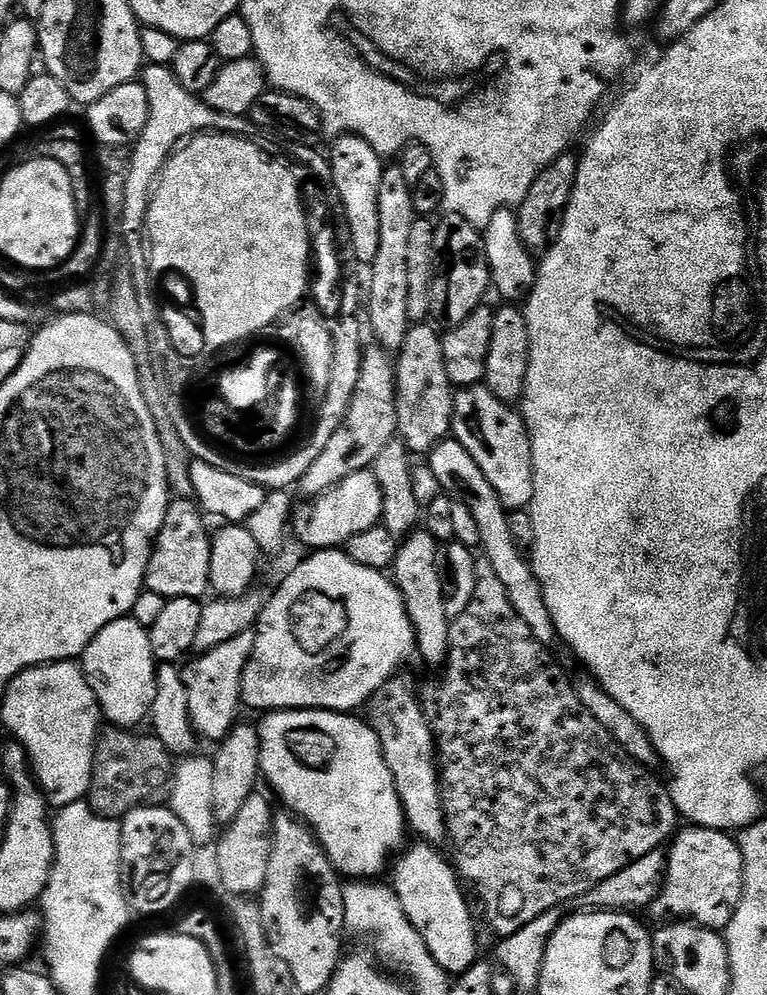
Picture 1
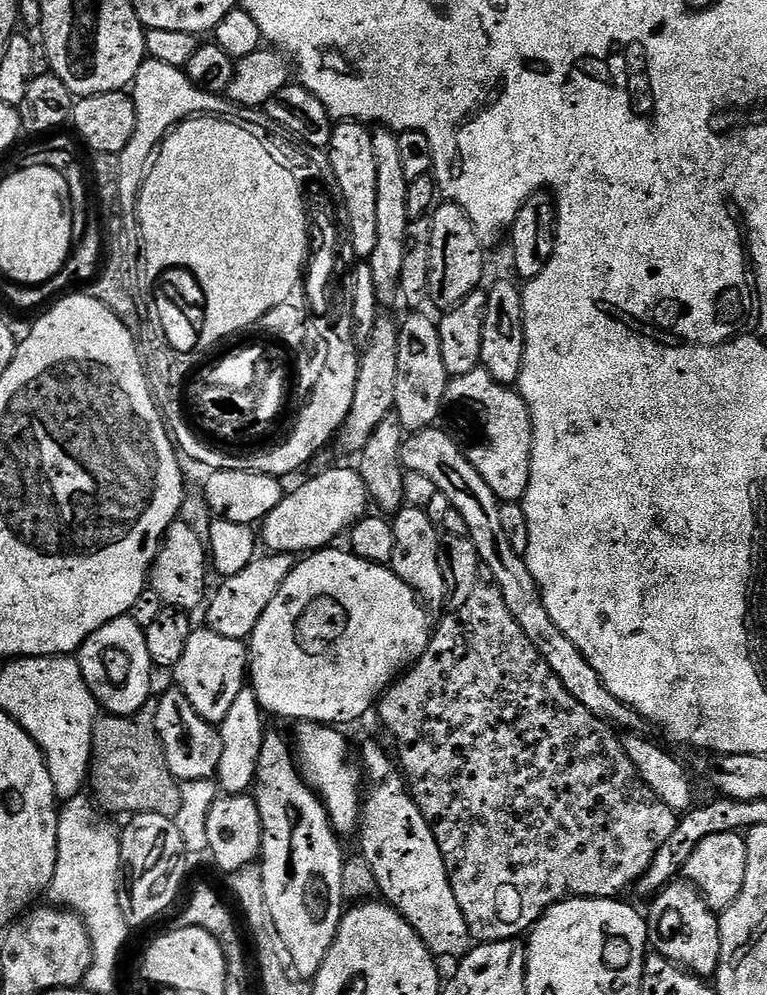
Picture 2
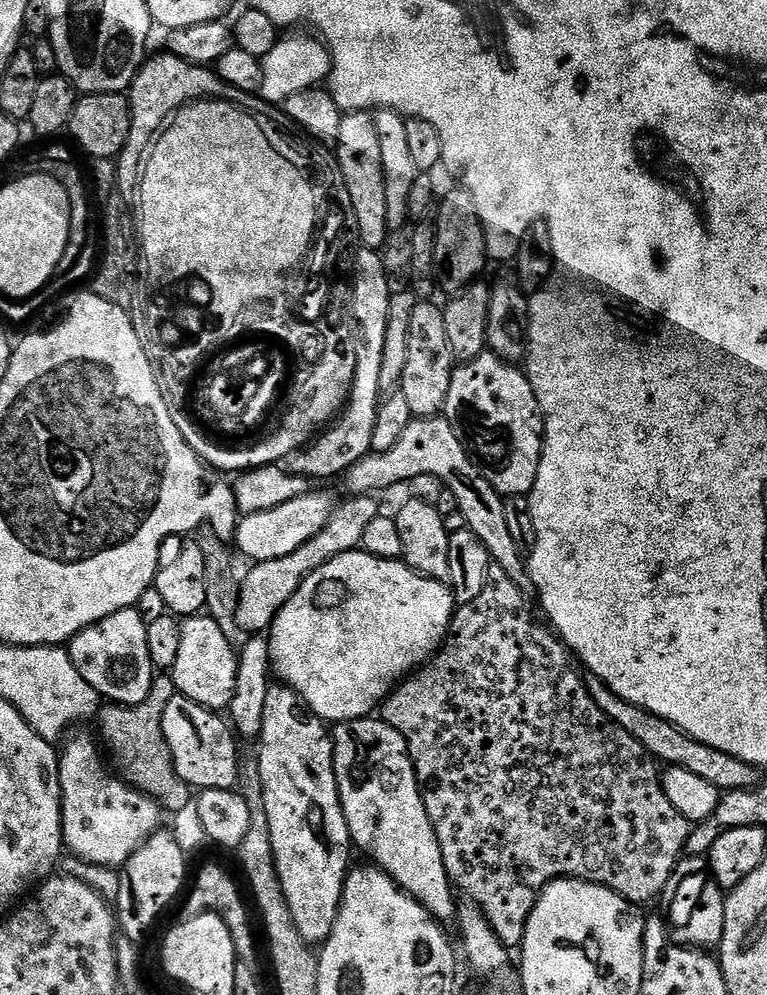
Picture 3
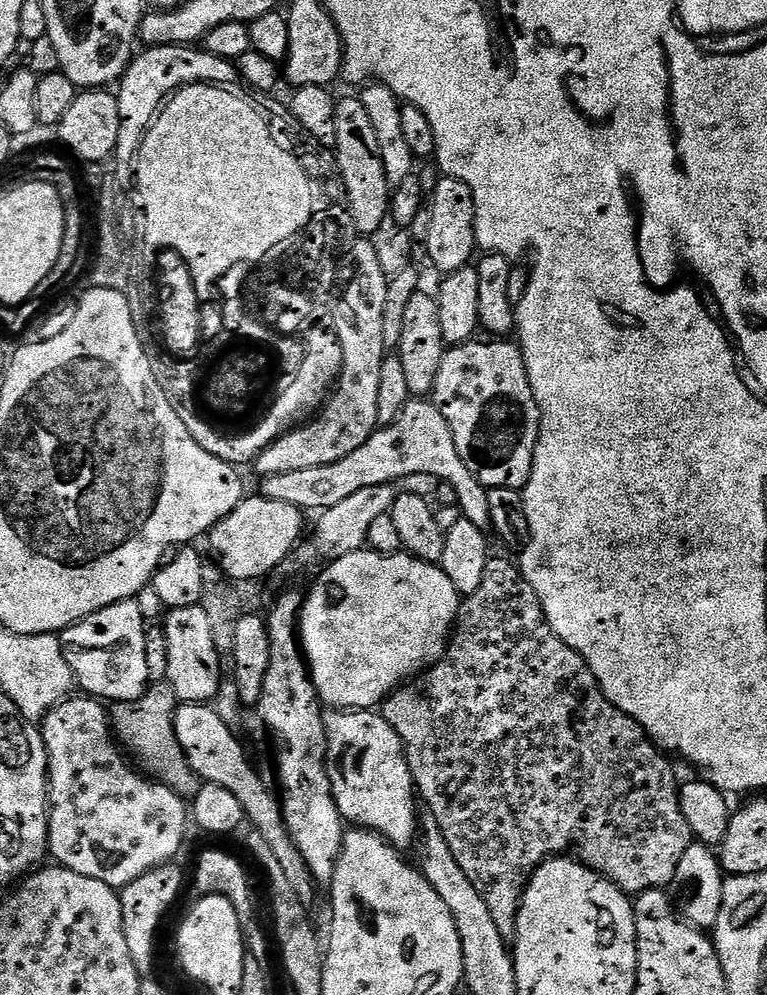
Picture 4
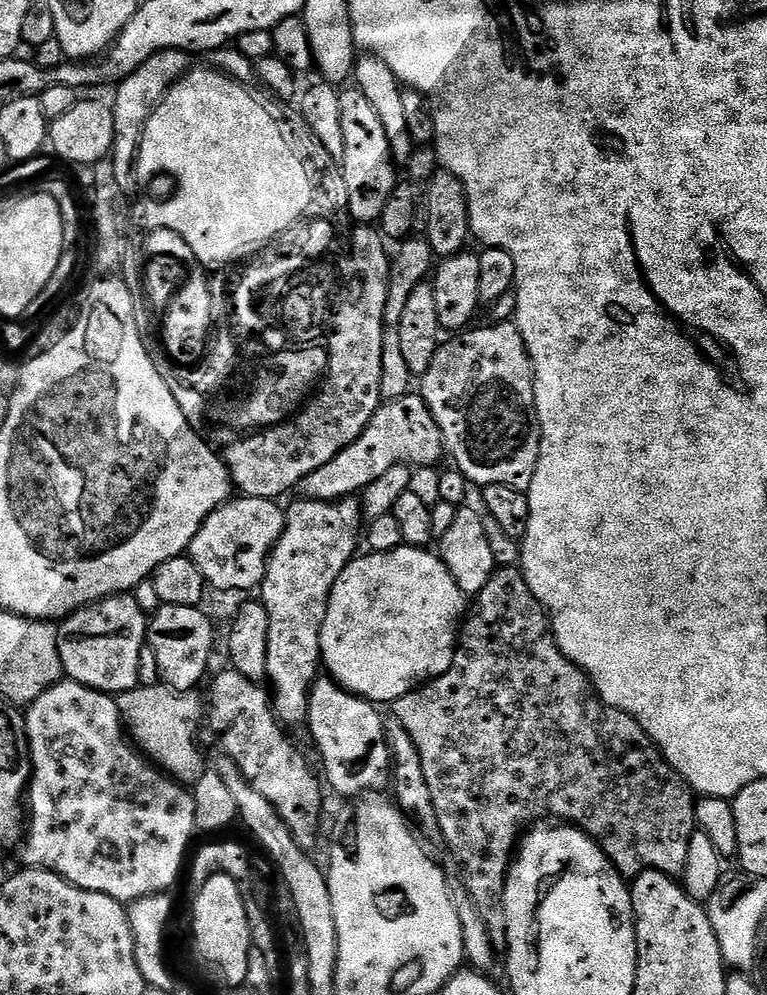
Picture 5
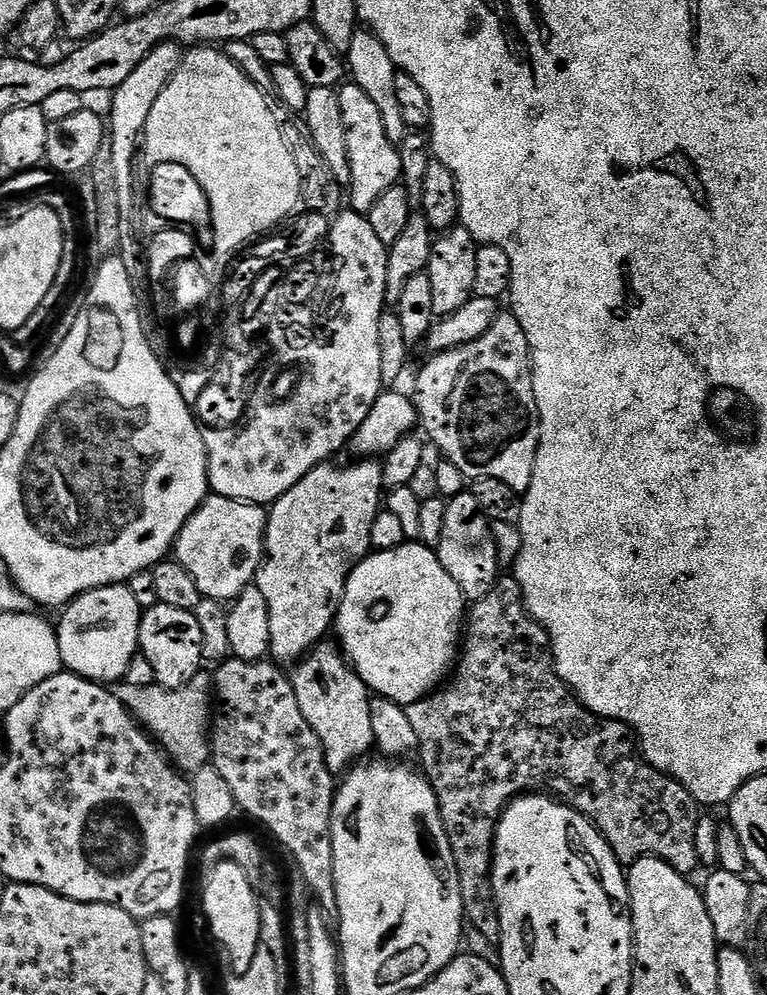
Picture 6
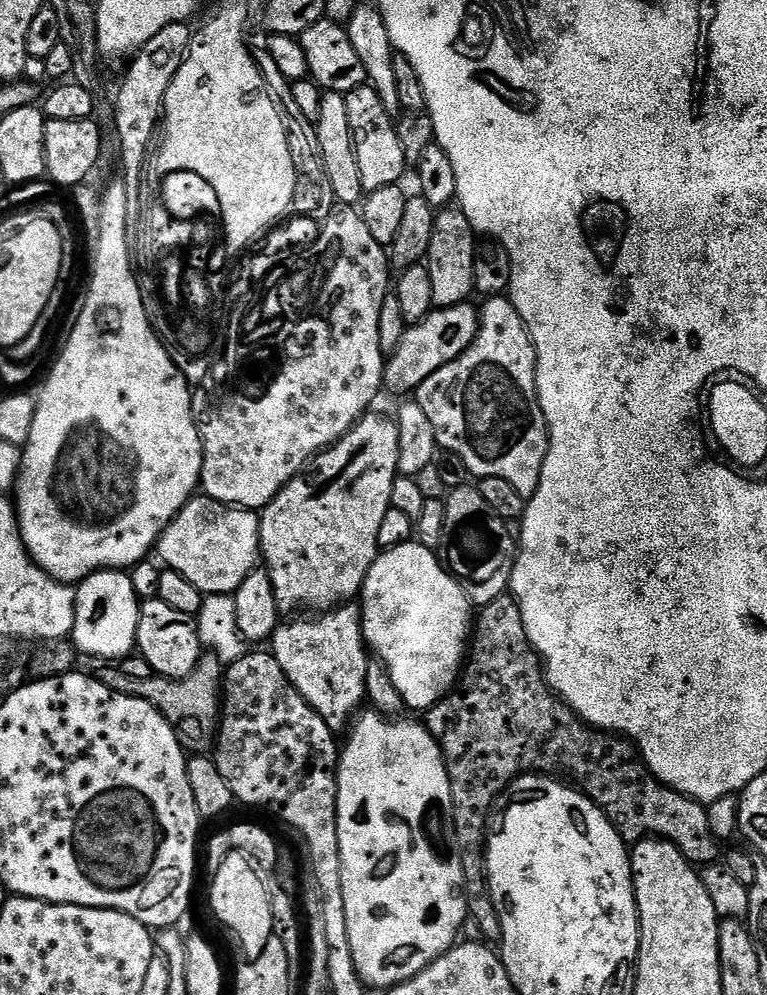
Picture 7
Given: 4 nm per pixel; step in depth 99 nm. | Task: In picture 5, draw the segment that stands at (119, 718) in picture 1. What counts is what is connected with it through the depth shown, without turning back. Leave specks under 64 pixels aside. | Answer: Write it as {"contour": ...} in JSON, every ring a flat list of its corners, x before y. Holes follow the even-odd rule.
{"contour":[[132,594,107,596,105,600,87,604,71,616,65,616,56,629,64,676,109,694,129,692,137,687,140,683,138,662,146,646,148,621,149,617]]}

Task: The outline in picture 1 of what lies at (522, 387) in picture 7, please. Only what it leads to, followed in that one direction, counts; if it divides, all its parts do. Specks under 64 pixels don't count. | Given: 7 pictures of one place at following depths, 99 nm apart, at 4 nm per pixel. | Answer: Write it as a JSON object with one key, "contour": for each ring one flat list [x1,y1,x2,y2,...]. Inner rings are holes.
{"contour":[[473,386,461,388,452,397,452,430,451,435,466,450,470,450,470,458,478,462,478,470,486,474,486,482,494,486,498,498,504,503,505,509,524,510,531,505,534,498,534,470,532,469,532,439,528,437,528,425,523,415,513,405,502,402,487,388]]}

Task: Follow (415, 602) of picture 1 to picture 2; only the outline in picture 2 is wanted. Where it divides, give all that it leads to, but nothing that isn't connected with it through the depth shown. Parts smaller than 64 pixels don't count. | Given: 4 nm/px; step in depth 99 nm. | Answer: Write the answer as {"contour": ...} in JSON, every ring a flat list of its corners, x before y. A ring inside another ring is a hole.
{"contour":[[405,506,395,513,392,520,394,530,394,558,390,565,392,573,410,590,418,593,421,601,429,609,444,608,448,595,446,594,446,574,440,561,440,546,442,532,439,532,437,521,433,520,428,508,413,508]]}

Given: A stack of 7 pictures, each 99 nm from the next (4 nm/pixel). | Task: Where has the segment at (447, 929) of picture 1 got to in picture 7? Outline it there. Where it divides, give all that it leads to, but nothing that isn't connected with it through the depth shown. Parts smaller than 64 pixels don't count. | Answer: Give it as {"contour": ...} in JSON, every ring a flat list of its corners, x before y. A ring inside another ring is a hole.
{"contour":[[348,602,343,606,309,616,312,616,309,620,293,619,296,620,293,624,281,623,271,638,270,651,278,666,282,666,286,678,290,678,294,690,298,690,302,698,306,698,309,706,324,719,326,726,340,734,349,727,350,721,357,715,356,707,360,703,363,705,366,700,366,670,370,652,365,645,364,633,360,627,360,609,355,603]]}

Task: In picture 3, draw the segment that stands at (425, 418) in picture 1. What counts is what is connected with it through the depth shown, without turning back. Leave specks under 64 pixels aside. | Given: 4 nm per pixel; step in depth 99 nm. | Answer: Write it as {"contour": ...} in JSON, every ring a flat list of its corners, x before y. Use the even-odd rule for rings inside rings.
{"contour":[[418,302,414,306,414,314,410,314,410,339,406,345,406,366,402,369,398,389,406,398,406,403,410,405,413,417,439,416,443,413,446,394,450,394,453,367,454,357,450,350,450,342,446,342,446,318,443,307,439,303,436,305]]}

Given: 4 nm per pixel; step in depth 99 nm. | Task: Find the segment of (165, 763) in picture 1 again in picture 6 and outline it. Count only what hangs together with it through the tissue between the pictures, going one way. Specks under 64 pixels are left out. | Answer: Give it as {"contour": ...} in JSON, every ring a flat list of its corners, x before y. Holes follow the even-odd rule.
{"contour":[[202,670,180,688,164,688,160,684,130,686,123,682,111,685,111,692,126,706,137,724,164,750,165,756,179,771,191,774,209,767,212,759,210,721,214,715,214,680]]}

